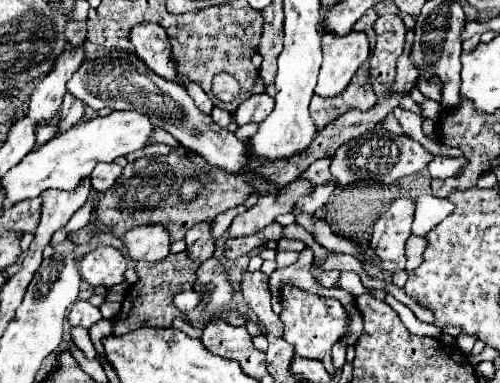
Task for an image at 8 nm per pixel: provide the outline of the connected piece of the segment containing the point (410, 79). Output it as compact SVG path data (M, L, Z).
M413 29L407 31L403 55L396 61L396 77L391 86L393 93L410 91L417 84L419 73L417 69L413 69L413 63L410 60L411 43L413 43Z

